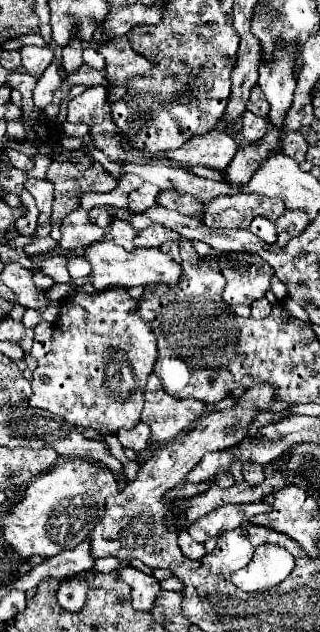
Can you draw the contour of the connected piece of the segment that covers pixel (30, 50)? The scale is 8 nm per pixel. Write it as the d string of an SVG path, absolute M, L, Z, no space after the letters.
M22 47L20 53L22 53L22 67L34 79L40 79L54 59L54 53L50 47Z

